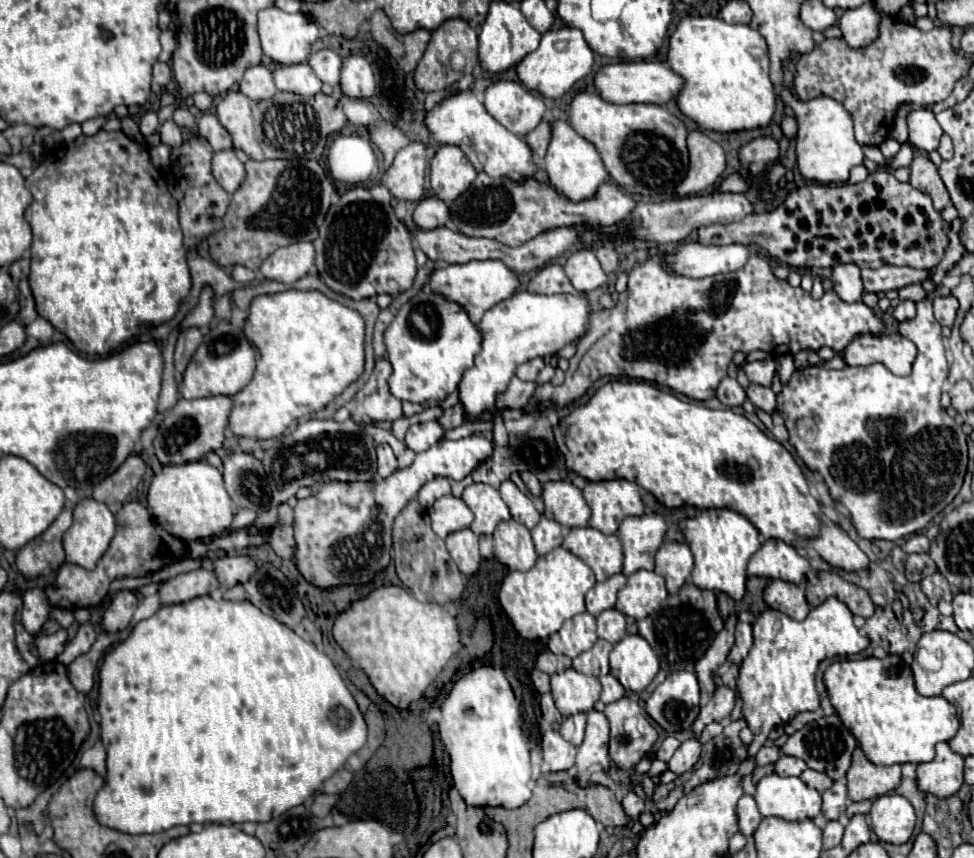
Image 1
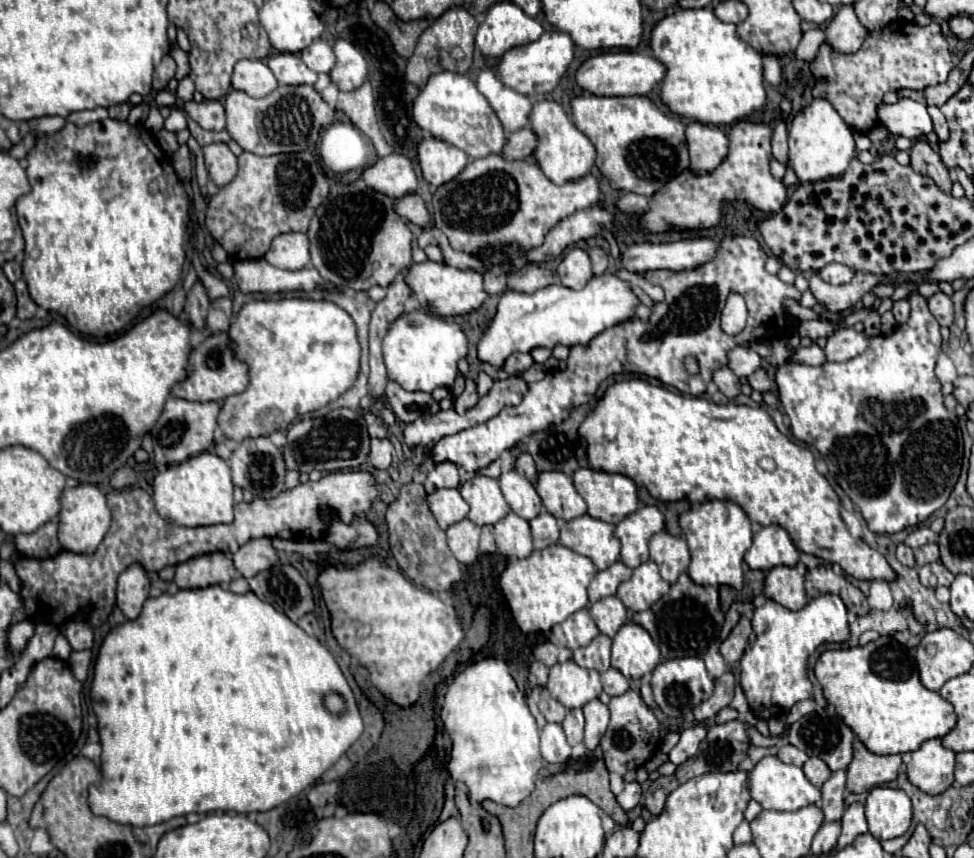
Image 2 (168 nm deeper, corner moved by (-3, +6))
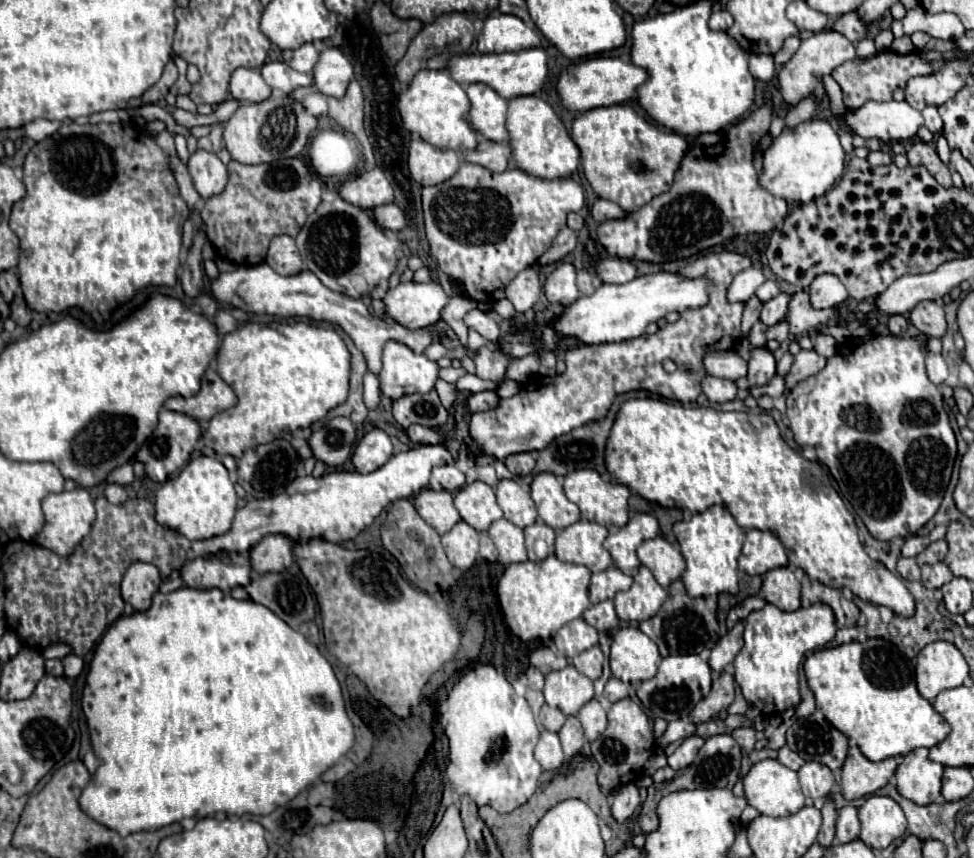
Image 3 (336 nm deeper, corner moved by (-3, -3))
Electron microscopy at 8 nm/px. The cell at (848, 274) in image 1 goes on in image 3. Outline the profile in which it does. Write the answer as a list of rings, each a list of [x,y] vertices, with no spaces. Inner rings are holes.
[[[819,275],[811,283],[809,293],[811,293],[813,307],[819,307],[819,309],[843,303],[849,297],[847,289],[843,287],[843,283],[839,281],[839,277],[835,277],[835,275]]]

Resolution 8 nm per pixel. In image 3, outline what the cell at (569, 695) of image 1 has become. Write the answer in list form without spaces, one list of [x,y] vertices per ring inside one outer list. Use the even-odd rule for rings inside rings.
[[[567,665],[545,677],[543,695],[549,707],[557,707],[565,715],[577,715],[579,709],[593,699],[595,691],[591,679],[579,673],[573,665]]]

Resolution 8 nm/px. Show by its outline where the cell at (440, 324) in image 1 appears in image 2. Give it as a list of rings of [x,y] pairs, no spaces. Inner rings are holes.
[[[417,308],[399,316],[383,340],[383,358],[387,366],[387,378],[403,386],[405,390],[433,392],[439,386],[453,388],[457,374],[457,360],[467,356],[467,336],[461,326],[441,320],[429,310]]]

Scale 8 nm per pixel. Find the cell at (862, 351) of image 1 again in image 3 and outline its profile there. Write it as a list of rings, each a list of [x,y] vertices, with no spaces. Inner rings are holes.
[[[801,351],[795,357],[795,363],[791,371],[787,373],[787,389],[791,389],[795,383],[807,379],[809,375],[819,373],[825,367],[825,357],[815,353],[815,351]]]

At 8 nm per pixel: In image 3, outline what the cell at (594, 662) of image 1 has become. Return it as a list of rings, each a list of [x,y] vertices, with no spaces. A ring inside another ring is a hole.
[[[599,645],[583,651],[581,655],[573,657],[571,663],[575,665],[575,669],[583,675],[587,675],[591,681],[599,679],[601,673],[603,673],[603,663],[605,663],[605,657],[603,657],[603,651]]]

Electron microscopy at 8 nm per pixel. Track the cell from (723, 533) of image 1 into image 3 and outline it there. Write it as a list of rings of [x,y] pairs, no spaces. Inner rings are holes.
[[[711,505],[707,511],[695,513],[687,521],[682,520],[675,523],[673,533],[681,545],[681,553],[687,561],[687,569],[681,579],[691,597],[739,591],[737,559],[743,549],[745,531],[737,525],[733,515],[723,505]]]

